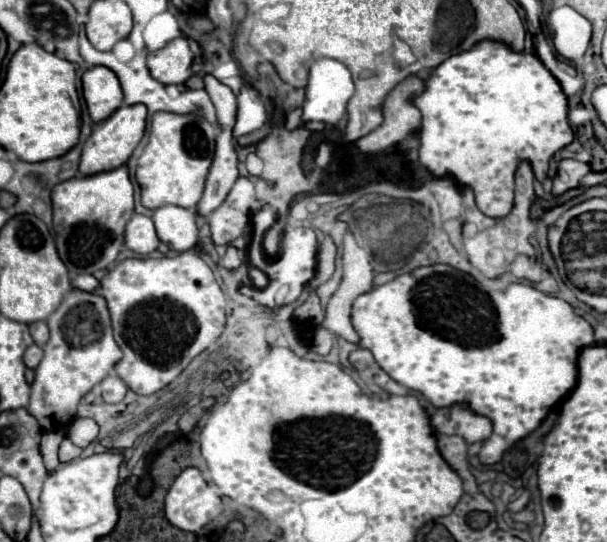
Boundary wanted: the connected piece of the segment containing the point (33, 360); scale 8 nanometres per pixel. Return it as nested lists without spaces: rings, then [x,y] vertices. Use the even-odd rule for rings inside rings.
[[[31,344],[31,346],[25,350],[23,362],[25,362],[25,366],[27,366],[27,368],[35,370],[35,368],[39,366],[41,358],[43,358],[43,348],[41,348],[41,346],[37,346],[37,344]]]

